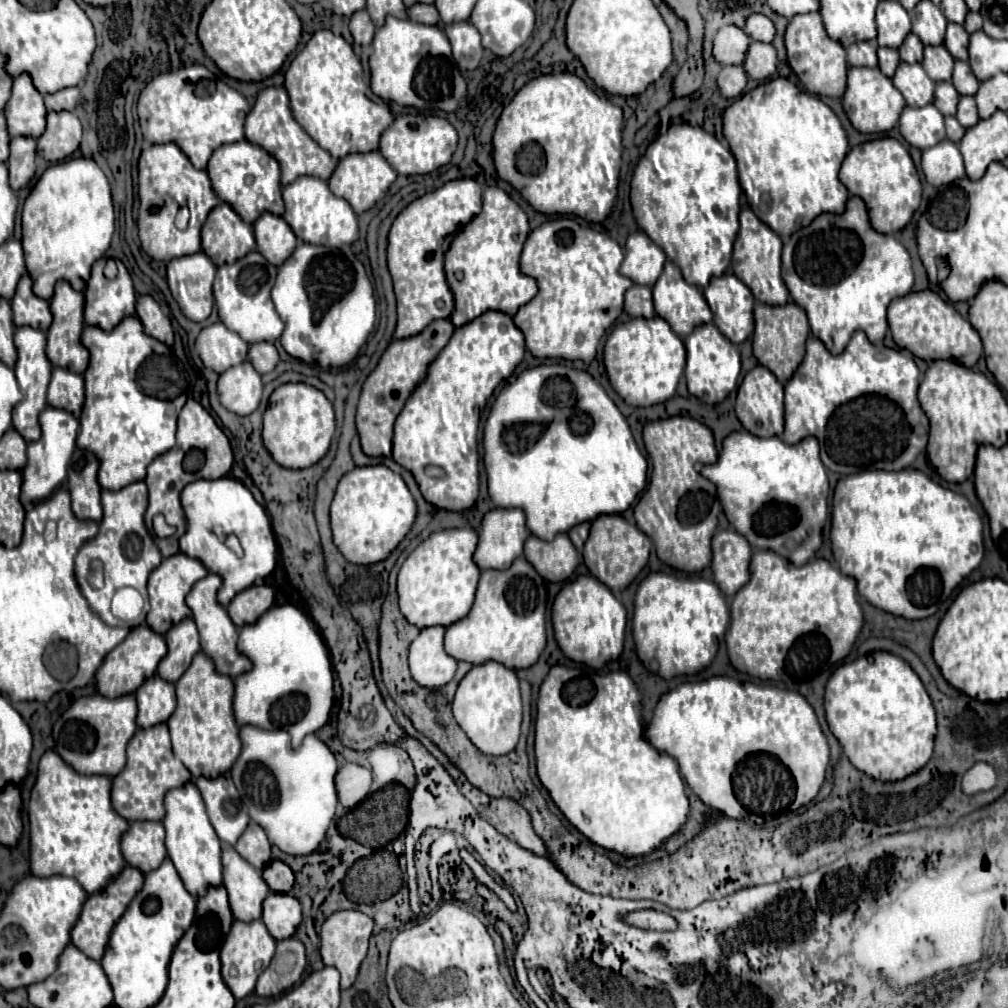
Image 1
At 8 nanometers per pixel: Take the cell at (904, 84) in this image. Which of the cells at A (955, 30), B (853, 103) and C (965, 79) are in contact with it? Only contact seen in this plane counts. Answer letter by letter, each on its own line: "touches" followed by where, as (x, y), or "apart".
A: apart
B: touches (899, 91)
C: apart

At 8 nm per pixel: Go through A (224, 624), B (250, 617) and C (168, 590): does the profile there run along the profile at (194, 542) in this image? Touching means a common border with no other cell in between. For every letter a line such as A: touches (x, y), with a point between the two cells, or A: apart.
A: touches (219, 589)
B: touches (243, 590)
C: touches (195, 558)

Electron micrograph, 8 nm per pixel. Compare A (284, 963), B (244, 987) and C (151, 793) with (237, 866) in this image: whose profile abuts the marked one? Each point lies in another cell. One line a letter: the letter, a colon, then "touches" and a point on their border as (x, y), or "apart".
A: apart
B: touches (247, 922)
C: apart

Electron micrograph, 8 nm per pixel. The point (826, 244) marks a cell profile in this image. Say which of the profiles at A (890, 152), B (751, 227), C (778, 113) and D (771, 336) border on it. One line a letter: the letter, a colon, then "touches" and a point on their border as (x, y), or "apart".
A: touches (868, 216)
B: touches (780, 270)
C: touches (818, 216)
D: touches (806, 314)

